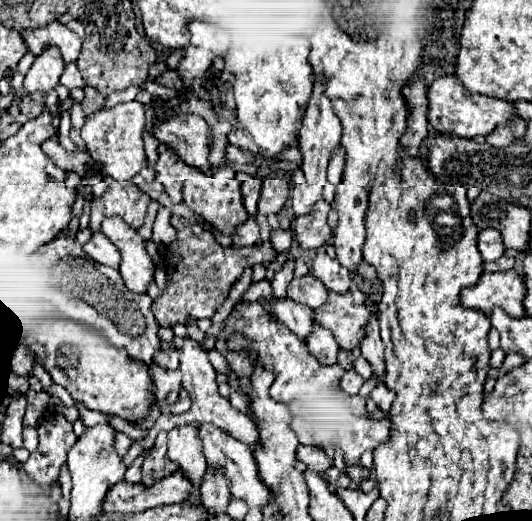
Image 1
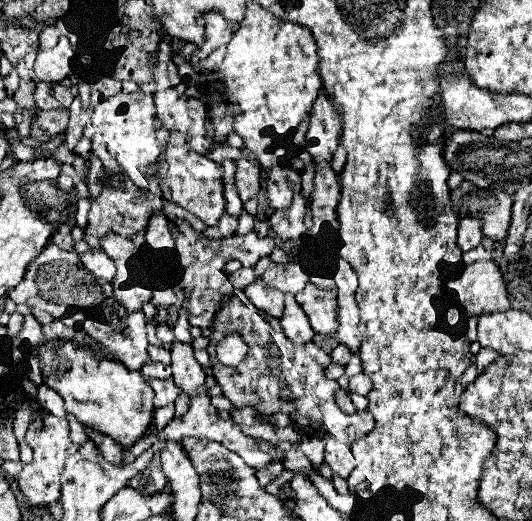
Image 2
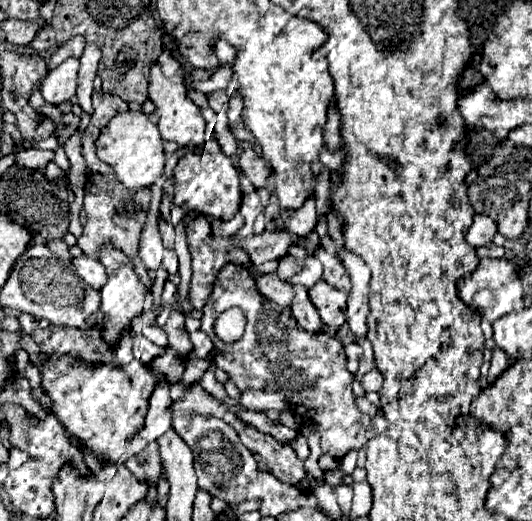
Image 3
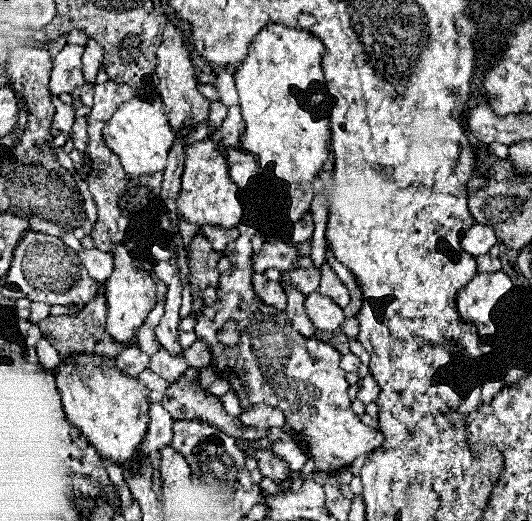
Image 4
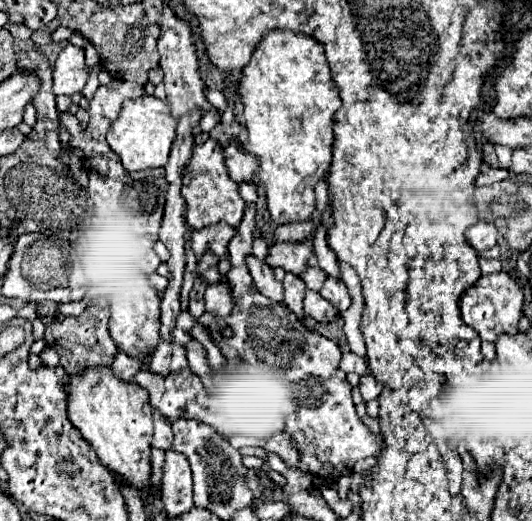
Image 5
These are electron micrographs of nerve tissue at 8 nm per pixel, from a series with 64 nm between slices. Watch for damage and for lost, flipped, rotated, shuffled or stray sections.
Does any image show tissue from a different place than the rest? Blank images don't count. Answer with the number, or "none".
none

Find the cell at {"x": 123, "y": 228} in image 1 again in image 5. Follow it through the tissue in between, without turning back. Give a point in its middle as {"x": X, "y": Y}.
{"x": 134, "y": 309}

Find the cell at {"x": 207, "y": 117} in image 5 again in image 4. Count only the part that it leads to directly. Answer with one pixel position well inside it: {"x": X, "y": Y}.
{"x": 202, "y": 132}

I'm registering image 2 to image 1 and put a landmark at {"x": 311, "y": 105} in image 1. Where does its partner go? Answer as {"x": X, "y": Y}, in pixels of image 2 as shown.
{"x": 318, "y": 96}

